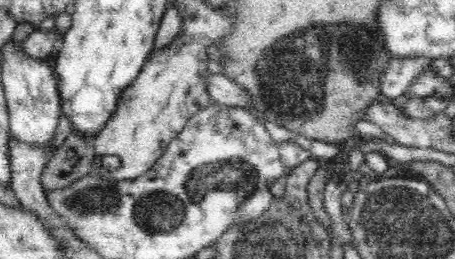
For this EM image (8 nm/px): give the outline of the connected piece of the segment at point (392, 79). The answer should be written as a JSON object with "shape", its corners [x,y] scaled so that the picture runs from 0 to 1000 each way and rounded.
{"shape":[[[875,220],[857,236],[846,293],[840,297],[837,363],[864,382],[884,367],[897,328],[910,320],[932,266],[949,247],[945,220]]]}

